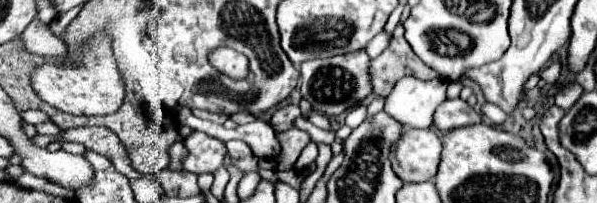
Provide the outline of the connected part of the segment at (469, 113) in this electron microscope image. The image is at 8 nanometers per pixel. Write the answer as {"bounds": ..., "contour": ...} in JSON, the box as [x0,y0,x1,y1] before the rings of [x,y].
{"bounds":[434,98,482,132],"contour":[[[460,98],[444,100],[440,104],[440,108],[436,108],[436,112],[434,112],[434,124],[442,132],[450,132],[454,128],[472,126],[472,124],[480,124],[480,122],[482,122],[480,112],[476,112],[472,106],[468,106]]]}

